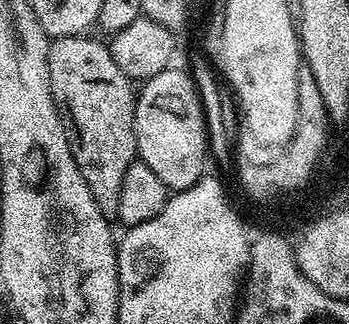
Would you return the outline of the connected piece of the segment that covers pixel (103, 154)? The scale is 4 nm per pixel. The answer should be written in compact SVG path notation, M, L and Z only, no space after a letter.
M91 35L77 37L56 37L49 44L49 87L63 120L63 130L71 145L71 154L81 171L81 179L89 187L89 195L93 195L93 203L97 203L97 211L108 219L118 218L121 203L121 183L125 179L125 171L137 160L135 148L135 103L136 90L131 90L133 81L124 75L120 67L113 61L108 46L94 41Z

